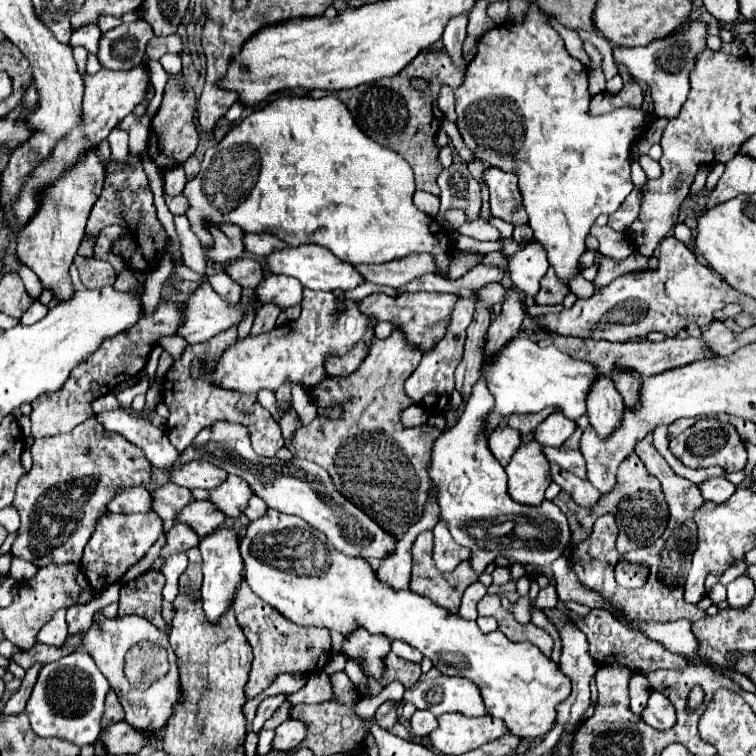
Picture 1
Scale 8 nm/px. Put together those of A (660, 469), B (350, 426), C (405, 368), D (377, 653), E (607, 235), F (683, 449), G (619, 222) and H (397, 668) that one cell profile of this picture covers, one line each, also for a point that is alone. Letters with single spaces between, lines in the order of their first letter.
A
B C
D
E
F
G
H

